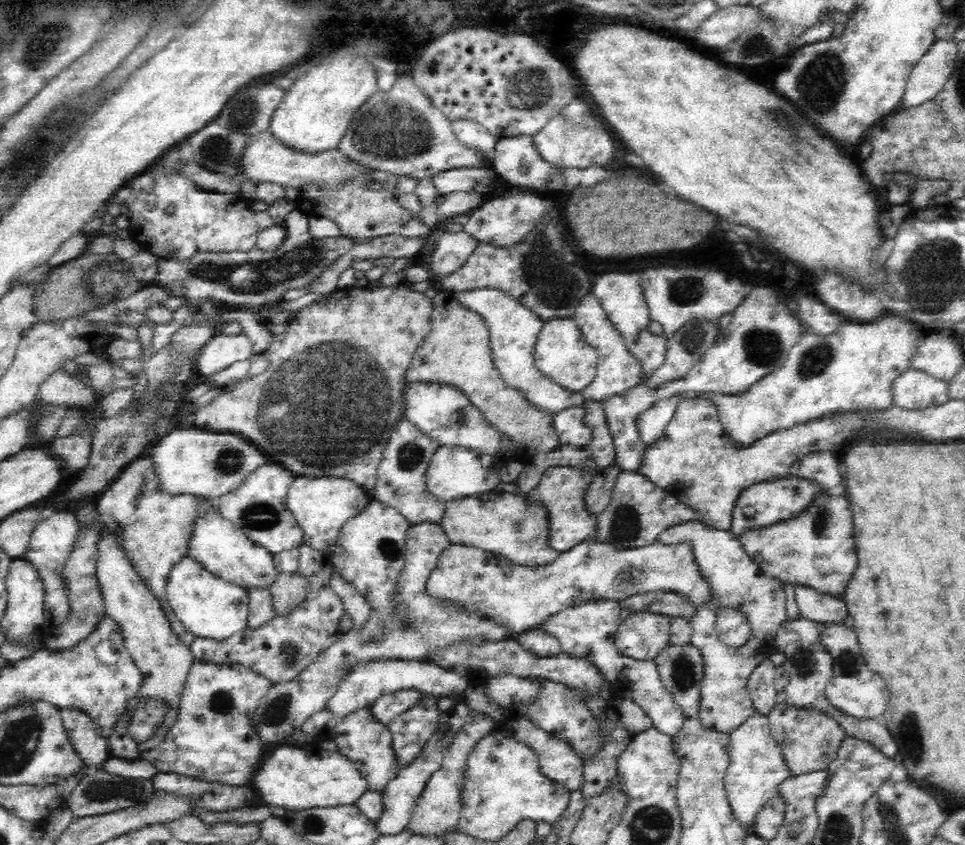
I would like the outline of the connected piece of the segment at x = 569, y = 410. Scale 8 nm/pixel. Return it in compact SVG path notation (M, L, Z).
M568 405L552 413L558 443L582 447L588 443L592 432L585 423L581 405Z

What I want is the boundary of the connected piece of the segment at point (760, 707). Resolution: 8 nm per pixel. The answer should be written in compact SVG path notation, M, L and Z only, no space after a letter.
M768 659L764 660L750 673L747 684L755 708L766 716L780 695L775 668Z

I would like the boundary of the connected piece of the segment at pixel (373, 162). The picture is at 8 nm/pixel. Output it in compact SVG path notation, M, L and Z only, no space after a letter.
M396 74L386 90L375 86L374 92L370 92L352 113L338 150L365 167L397 178L410 177L417 182L454 168L493 169L495 150L480 150L483 155L478 154L476 147L464 143L456 135L452 121L422 91L412 75Z

